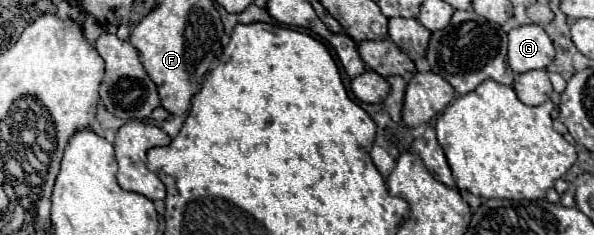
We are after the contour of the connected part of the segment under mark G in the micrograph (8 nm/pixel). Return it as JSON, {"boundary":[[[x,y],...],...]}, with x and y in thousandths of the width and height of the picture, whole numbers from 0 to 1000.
{"boundary":[[[879,106],[855,140],[855,268],[865,311],[919,294],[933,260],[933,191],[909,106]]]}

